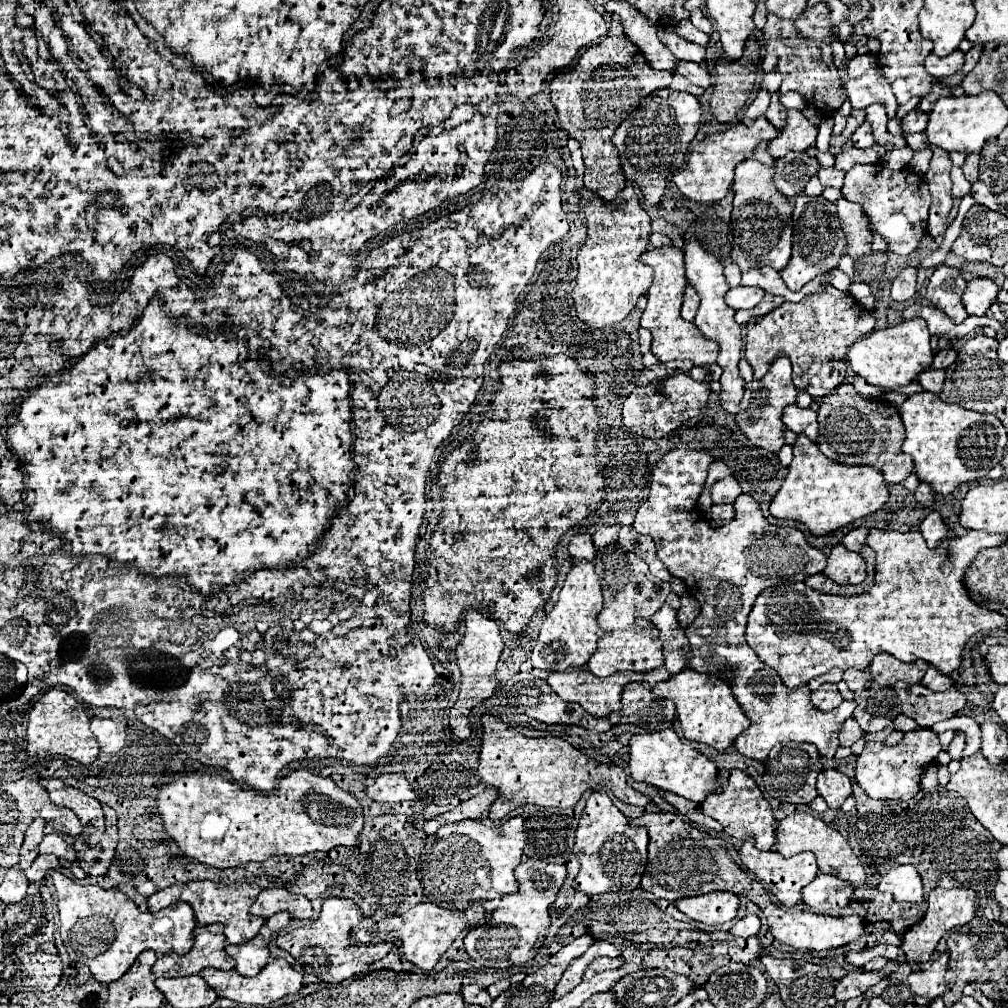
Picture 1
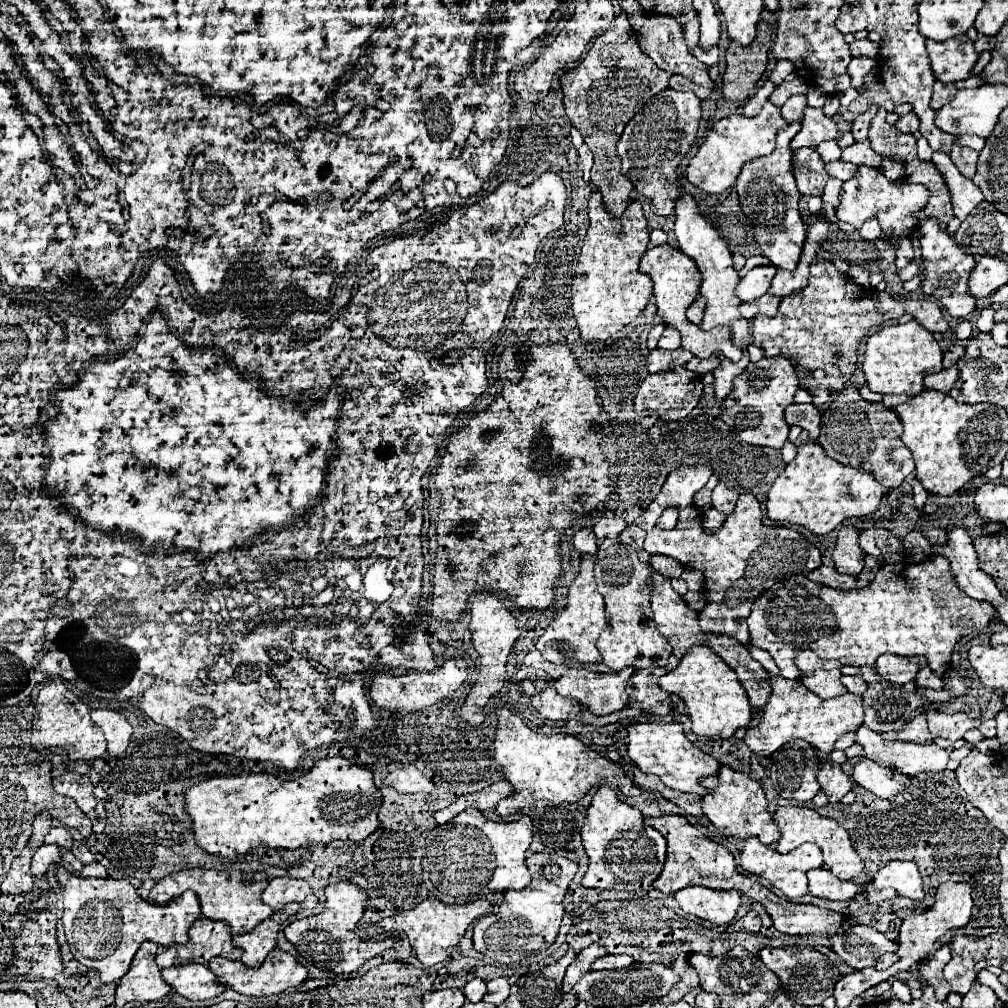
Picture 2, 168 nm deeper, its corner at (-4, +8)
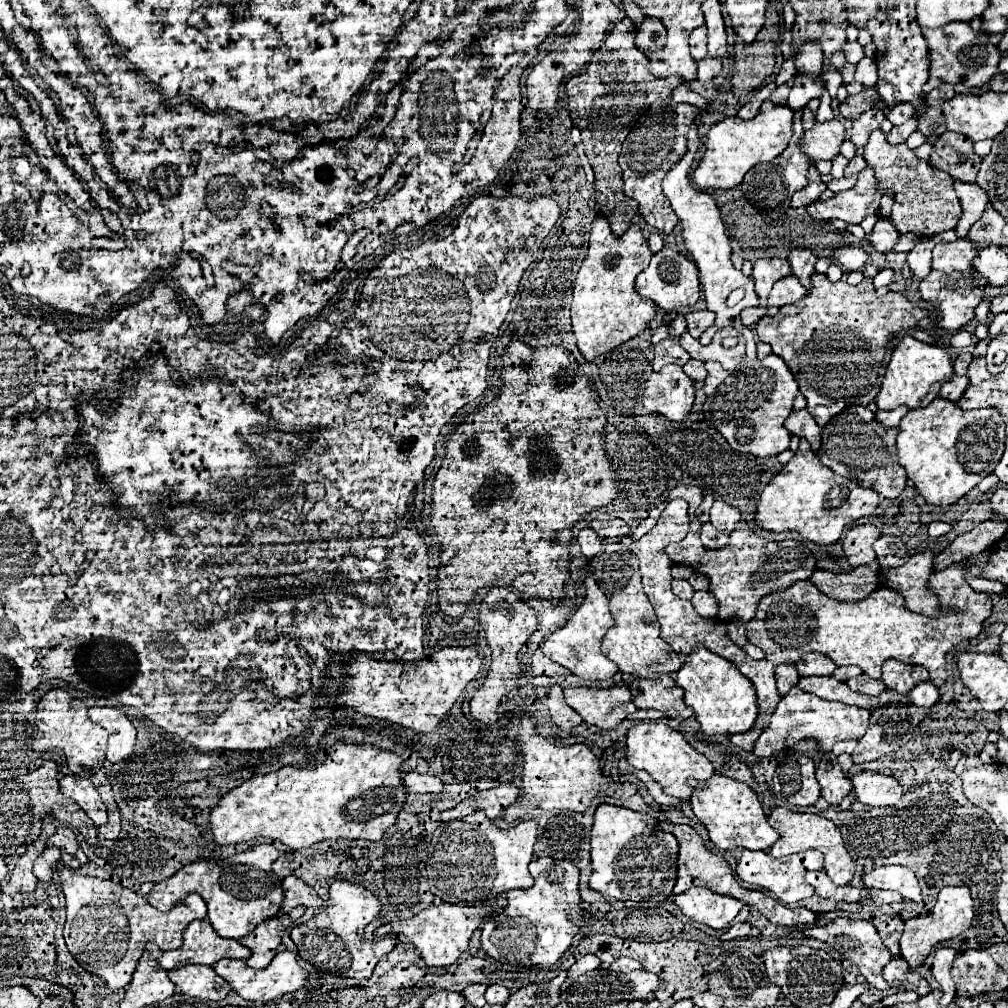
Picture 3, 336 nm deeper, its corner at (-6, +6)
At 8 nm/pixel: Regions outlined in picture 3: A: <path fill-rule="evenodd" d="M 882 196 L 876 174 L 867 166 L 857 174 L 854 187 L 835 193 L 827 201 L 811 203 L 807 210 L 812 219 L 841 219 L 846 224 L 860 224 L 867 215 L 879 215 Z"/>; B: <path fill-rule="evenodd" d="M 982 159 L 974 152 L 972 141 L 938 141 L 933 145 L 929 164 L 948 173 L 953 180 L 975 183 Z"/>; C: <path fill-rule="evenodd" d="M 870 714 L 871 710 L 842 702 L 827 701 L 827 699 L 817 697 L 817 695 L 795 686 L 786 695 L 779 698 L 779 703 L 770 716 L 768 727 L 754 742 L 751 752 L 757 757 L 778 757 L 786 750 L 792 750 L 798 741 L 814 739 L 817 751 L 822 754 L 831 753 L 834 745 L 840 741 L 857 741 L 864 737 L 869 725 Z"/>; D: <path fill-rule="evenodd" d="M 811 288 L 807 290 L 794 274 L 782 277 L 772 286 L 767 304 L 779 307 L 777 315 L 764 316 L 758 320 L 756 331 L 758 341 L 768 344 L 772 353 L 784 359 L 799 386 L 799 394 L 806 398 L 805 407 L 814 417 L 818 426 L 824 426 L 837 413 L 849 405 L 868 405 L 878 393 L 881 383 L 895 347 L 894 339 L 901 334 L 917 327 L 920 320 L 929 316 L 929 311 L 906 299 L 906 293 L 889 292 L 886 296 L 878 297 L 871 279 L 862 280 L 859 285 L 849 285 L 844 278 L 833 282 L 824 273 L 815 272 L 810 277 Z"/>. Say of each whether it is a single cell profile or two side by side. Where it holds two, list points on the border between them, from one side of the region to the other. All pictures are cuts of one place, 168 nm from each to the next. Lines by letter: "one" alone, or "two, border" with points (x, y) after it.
A: one
B: one
C: one
D: two, border (807, 290), (804, 296), (796, 302), (784, 304), (779, 308)

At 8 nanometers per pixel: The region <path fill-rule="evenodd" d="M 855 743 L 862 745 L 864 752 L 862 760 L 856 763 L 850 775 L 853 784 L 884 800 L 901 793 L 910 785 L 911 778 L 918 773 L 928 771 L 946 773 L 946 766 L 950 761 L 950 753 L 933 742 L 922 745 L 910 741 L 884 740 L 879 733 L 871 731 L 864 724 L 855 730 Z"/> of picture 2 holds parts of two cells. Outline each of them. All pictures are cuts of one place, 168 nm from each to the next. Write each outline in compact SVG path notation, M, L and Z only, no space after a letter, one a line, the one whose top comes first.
M864 724L858 730L855 730L855 743L862 745L864 748L863 757L874 761L880 767L892 769L892 771L908 775L911 778L921 772L946 773L946 766L948 761L950 761L950 753L933 742L930 742L928 745L922 745L910 741L884 740L879 733L871 731Z
M866 757L856 763L850 776L853 784L884 800L895 797L911 782L908 775L880 767Z

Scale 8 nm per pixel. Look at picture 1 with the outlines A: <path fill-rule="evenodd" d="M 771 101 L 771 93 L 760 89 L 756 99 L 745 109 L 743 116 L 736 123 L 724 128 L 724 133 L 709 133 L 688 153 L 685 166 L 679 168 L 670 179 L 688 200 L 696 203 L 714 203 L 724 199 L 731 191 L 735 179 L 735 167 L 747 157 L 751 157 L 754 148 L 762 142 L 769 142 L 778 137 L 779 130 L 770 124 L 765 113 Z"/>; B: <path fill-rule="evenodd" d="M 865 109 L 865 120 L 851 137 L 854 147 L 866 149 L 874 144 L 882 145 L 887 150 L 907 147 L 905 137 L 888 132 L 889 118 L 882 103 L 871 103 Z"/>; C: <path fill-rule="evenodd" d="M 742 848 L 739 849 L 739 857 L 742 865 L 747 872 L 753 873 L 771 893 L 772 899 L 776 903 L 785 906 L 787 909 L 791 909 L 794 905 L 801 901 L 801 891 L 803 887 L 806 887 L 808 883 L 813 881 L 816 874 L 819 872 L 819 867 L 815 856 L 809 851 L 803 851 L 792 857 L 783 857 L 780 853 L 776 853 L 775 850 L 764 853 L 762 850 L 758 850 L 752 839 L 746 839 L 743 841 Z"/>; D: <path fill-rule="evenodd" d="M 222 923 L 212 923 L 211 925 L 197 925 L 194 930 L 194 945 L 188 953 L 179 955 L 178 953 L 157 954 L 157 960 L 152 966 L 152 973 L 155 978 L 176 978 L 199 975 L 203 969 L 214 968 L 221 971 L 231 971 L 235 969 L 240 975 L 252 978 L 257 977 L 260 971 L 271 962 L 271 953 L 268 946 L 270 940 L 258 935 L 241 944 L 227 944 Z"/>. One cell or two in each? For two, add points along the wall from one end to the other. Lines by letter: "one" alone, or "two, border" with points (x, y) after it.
A: two, border (764, 116), (758, 116), (748, 125), (738, 120)
B: two, border (865, 119), (870, 126), (876, 143)
C: one
D: two, border (227, 944), (224, 949), (235, 962), (235, 968)

